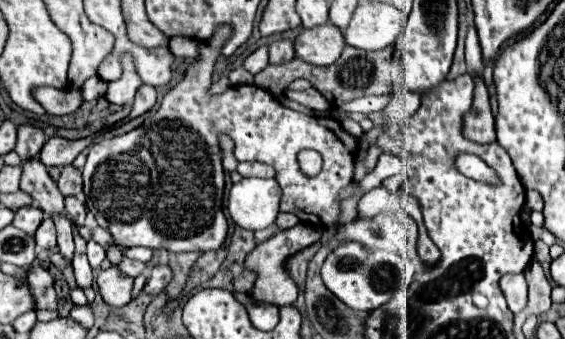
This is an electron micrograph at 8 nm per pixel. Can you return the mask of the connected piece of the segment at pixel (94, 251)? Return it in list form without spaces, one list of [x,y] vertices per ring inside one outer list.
[[[88,240],[86,252],[88,252],[88,260],[90,260],[90,266],[92,266],[92,268],[98,268],[100,262],[106,258],[104,248],[102,248],[98,242],[94,242],[94,240]]]

